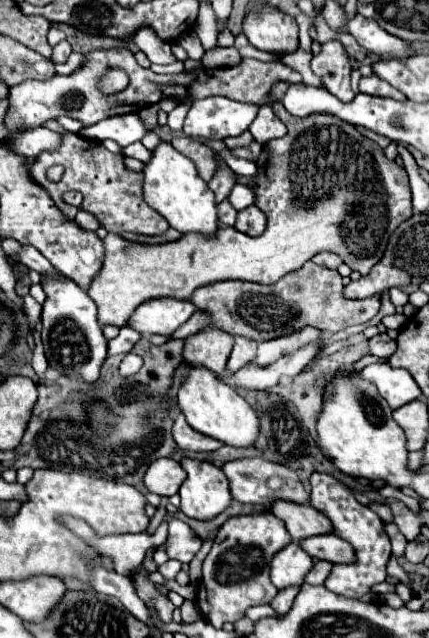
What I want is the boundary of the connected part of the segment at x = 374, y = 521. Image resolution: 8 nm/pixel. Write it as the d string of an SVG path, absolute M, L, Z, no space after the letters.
M314 472L310 476L310 484L312 484L310 504L316 510L320 510L324 516L330 518L332 532L336 536L340 536L342 540L350 542L356 552L356 560L352 564L334 564L332 566L332 572L328 574L324 586L334 594L360 600L364 594L370 592L370 588L374 584L384 582L387 578L386 565L392 552L390 539L384 530L384 522L375 512L362 506L354 496L350 496L348 488L342 482L338 482L336 478L332 478L330 474Z

